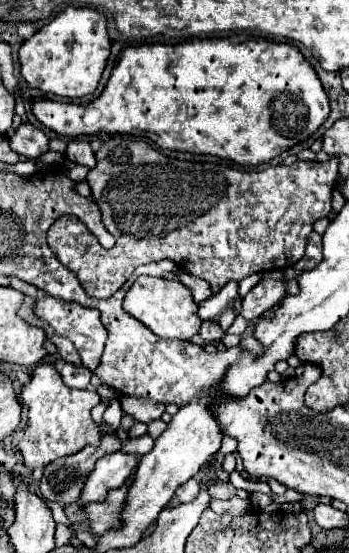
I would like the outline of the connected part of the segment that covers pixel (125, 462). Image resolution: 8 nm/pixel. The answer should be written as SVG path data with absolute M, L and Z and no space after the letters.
M123 451L105 455L101 461L97 461L93 473L89 473L79 501L81 503L103 501L109 489L117 489L127 483L137 463L139 463L139 455L131 455Z

